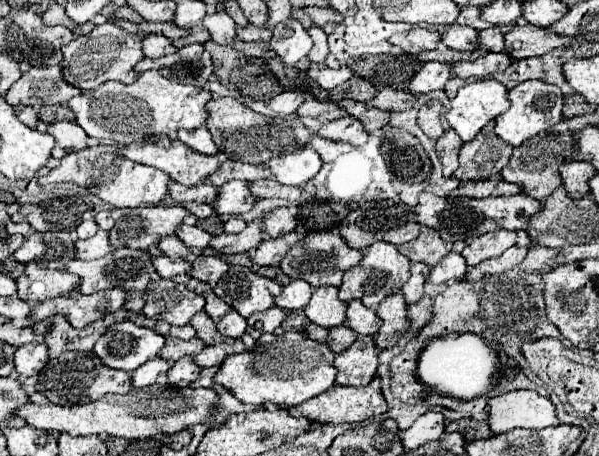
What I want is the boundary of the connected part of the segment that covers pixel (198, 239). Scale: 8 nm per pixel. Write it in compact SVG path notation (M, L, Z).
M189 224L177 226L175 236L189 248L207 248L209 246L209 238L211 238L211 234L207 234L199 226L189 226Z

